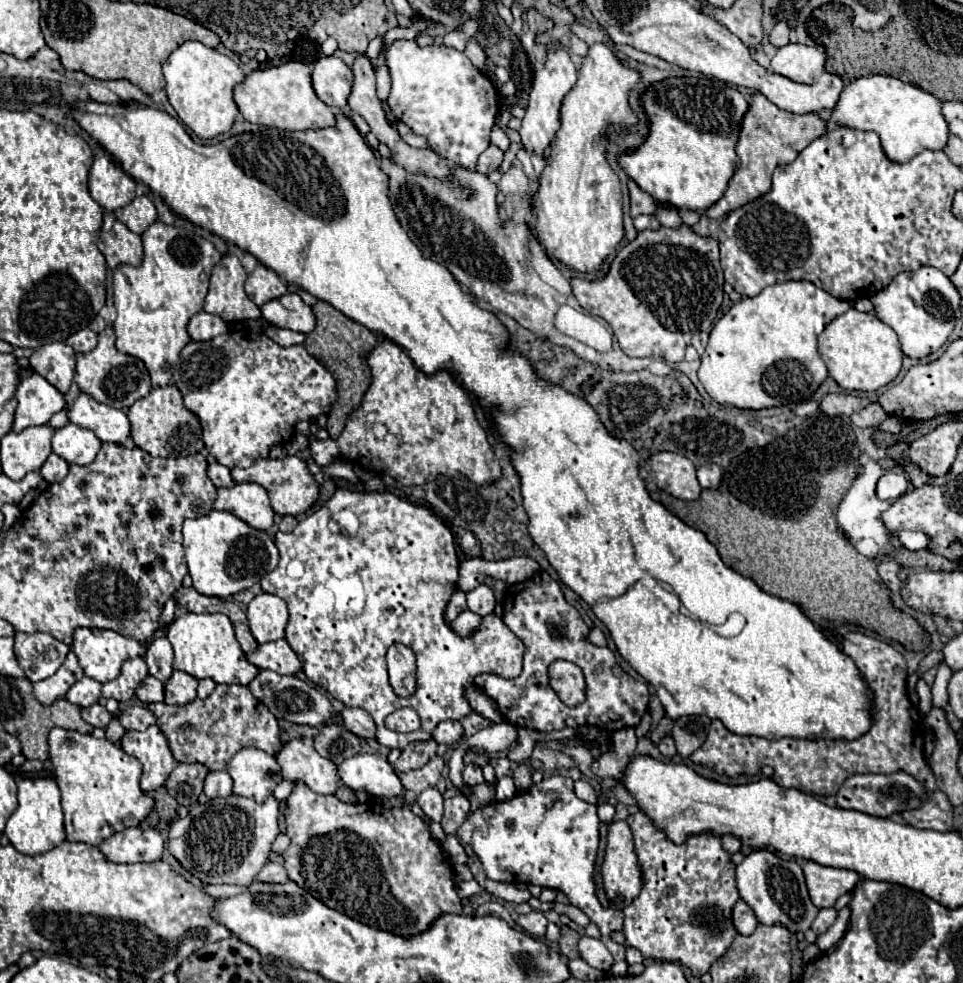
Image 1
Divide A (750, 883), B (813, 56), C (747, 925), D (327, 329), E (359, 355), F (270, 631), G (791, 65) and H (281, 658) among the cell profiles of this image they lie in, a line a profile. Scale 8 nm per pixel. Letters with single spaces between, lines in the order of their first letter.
A
B G
C
D E
F
H

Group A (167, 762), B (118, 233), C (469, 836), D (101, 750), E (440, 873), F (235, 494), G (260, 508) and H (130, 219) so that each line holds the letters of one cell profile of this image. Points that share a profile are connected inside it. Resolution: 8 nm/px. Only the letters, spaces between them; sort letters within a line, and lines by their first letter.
A
B
C
D
E
F G
H

